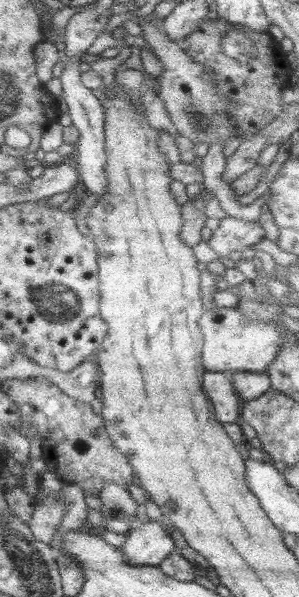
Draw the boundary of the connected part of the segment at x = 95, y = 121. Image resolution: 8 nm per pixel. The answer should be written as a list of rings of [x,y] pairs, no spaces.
[[[65,54],[62,58],[63,72],[60,77],[63,96],[67,104],[69,117],[72,119],[80,134],[79,142],[77,143],[77,166],[80,171],[82,182],[87,191],[94,193],[96,198],[106,195],[108,187],[110,187],[110,180],[106,177],[106,163],[108,163],[108,156],[106,151],[105,138],[105,121],[106,112],[103,102],[92,93],[89,87],[86,87],[81,80],[80,60],[70,57]]]

